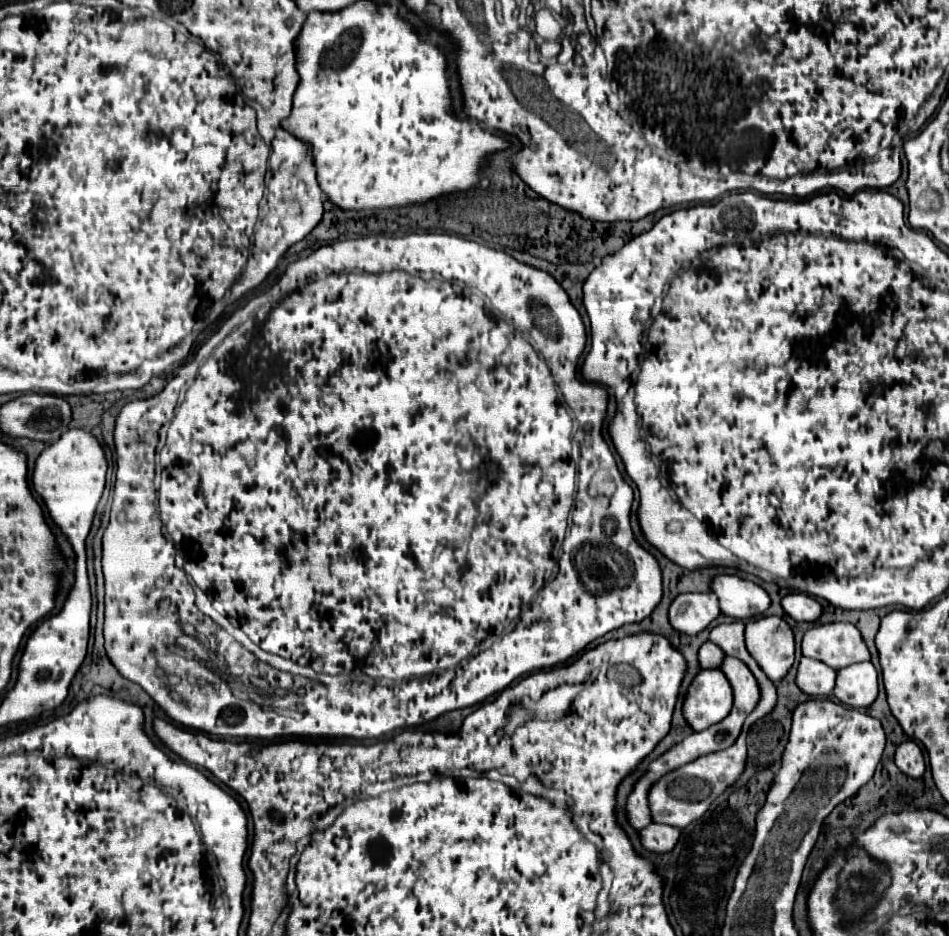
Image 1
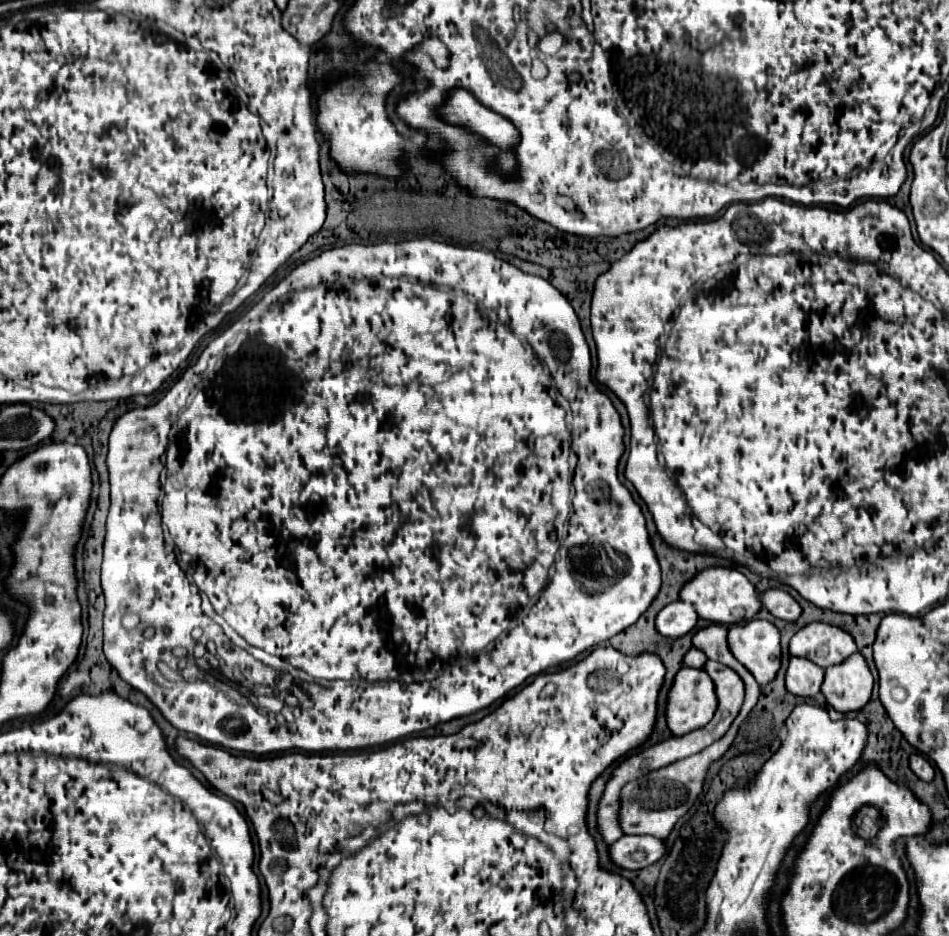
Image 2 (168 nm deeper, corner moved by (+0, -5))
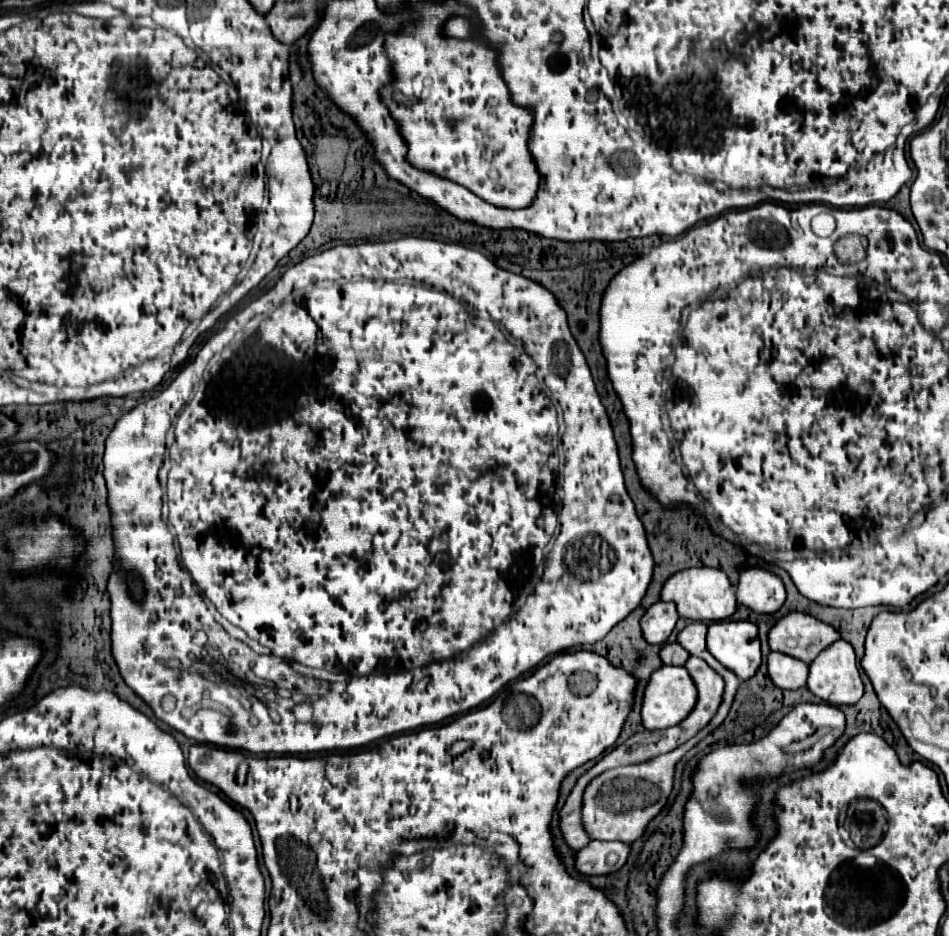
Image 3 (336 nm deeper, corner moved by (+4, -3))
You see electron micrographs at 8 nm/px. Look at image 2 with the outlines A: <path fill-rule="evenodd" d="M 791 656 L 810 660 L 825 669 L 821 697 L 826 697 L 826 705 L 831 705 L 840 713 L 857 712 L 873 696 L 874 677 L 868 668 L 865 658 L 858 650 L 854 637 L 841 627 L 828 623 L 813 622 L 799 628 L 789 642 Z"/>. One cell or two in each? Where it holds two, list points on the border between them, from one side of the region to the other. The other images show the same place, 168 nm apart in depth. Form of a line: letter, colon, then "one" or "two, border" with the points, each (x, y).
A: two, border (859, 651), (855, 651), (844, 662), (833, 664), (825, 670)

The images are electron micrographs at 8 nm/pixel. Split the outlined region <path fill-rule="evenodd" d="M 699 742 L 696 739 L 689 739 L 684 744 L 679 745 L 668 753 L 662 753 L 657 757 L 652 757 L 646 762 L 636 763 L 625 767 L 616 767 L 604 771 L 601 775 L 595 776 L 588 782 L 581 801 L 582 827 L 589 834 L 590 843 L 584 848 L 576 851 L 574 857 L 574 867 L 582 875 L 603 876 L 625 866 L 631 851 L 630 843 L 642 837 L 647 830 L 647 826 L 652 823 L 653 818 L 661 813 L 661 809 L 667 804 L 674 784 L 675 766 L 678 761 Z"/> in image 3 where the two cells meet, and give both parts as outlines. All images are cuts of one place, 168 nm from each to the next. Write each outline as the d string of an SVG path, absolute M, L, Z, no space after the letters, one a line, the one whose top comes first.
M689 739L668 753L646 762L604 771L588 782L581 801L582 827L591 840L633 843L667 804L674 784L675 766L699 742Z
M590 840L589 845L576 851L574 867L582 875L608 876L625 866L630 851L627 843Z

